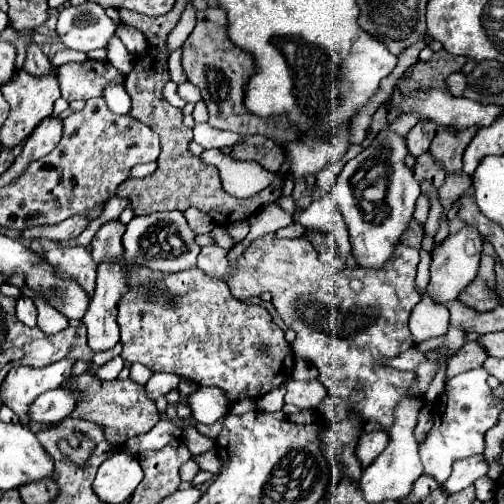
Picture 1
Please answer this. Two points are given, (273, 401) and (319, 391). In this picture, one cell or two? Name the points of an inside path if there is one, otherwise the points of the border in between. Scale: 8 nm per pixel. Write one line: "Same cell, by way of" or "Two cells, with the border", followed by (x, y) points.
Two cells, with the border (286, 404), (284, 399), (284, 397), (286, 396), (286, 383), (288, 383), (288, 381), (292, 381), (293, 379)

